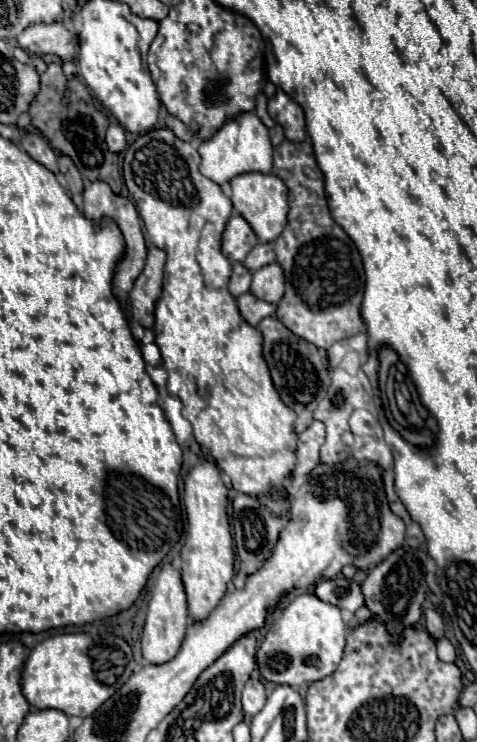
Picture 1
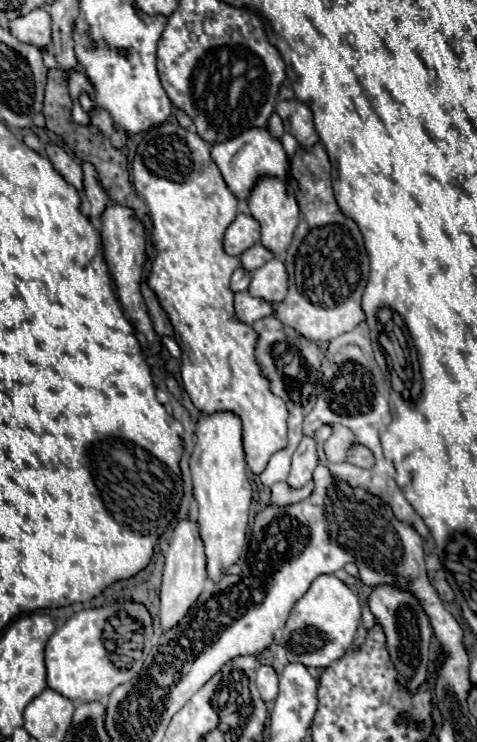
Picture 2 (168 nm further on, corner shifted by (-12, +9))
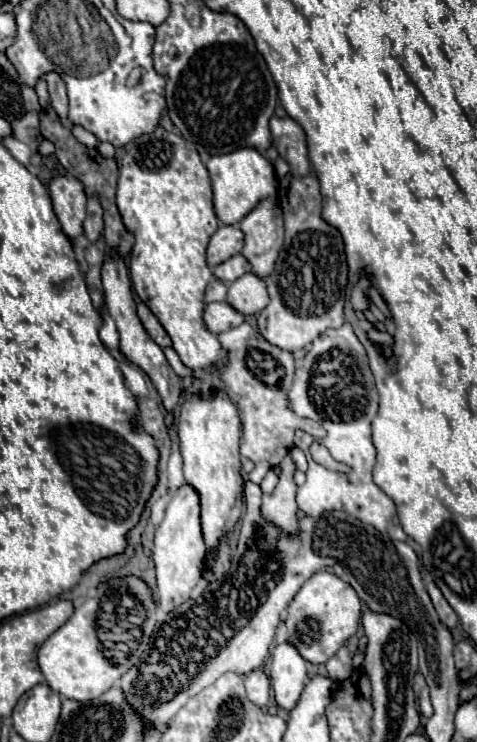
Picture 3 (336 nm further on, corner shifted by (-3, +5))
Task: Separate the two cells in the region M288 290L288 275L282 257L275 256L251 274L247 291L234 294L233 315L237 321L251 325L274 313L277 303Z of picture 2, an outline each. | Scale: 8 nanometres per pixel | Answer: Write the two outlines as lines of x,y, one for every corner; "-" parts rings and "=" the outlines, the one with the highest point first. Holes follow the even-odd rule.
275,256
256,269
249,280
248,293
275,307
284,300
288,290
288,275
282,257
=
247,291
234,294
233,315
237,321
251,325
258,319
269,317
274,313
274,306
264,299
252,297

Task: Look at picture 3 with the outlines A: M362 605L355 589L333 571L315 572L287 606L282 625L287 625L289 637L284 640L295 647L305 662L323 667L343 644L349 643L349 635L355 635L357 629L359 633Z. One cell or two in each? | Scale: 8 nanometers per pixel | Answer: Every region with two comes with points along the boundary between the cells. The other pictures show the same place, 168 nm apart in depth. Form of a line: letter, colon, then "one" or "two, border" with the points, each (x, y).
A: one

